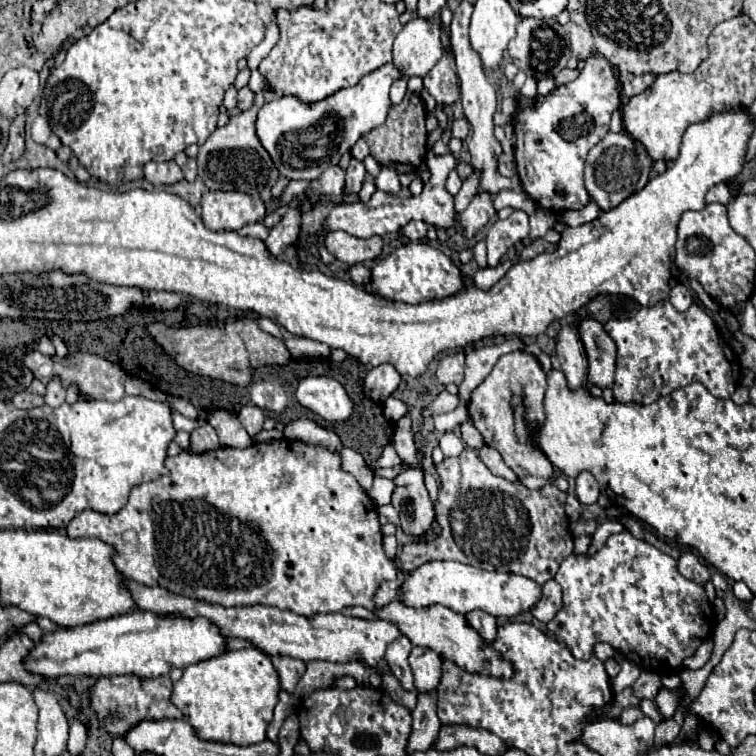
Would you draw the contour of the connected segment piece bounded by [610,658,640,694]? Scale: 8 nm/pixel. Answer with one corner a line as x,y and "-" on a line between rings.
622,660
620,662
620,666
622,666
622,670
620,670
620,674
616,676
616,678
612,678
610,682
612,682
612,688
614,688
614,692
618,694
618,692
622,692
624,688
628,688
628,686
632,686
634,684
634,680
640,676
640,668
634,664
634,662
630,662
630,660

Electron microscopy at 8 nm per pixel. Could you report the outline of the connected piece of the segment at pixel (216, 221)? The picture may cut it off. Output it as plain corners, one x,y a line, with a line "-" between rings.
204,192
200,200
202,222
214,232
240,230
244,224
252,224
264,218
264,202
252,200
240,192

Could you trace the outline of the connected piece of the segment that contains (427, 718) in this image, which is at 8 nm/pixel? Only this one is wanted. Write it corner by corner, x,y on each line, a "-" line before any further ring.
418,694
418,704
412,710
412,734
406,752
412,754
416,750
428,750
436,740
440,726
434,694

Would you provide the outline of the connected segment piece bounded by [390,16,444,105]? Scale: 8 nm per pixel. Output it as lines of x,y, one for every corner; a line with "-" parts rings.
412,18
404,30
396,36
394,40
394,66
398,68
400,72
400,78
394,80
392,88
390,88
390,100
392,105
399,104
406,94
406,84
408,84
408,78
412,76
422,76
422,74
428,74
432,70
432,66
444,56
442,52
442,46
440,46
440,24
434,22
434,20
424,20
424,18

